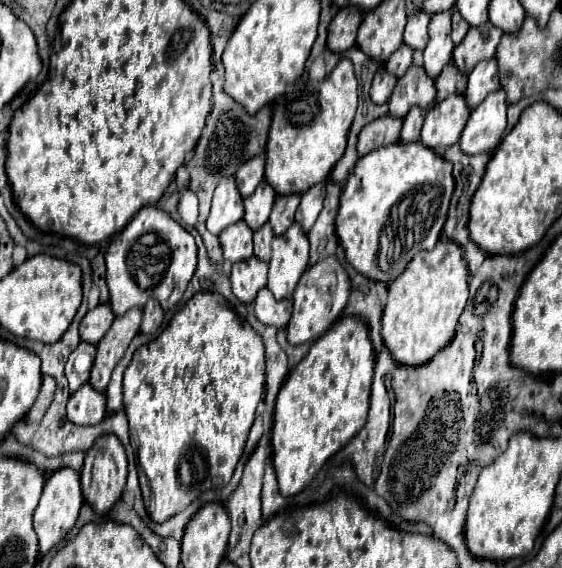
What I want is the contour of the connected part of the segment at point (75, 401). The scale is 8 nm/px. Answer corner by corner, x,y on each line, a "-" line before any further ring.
89,384
81,386
75,394
71,394
67,402
67,418
73,424
87,426
99,424
107,416
105,394
93,390

